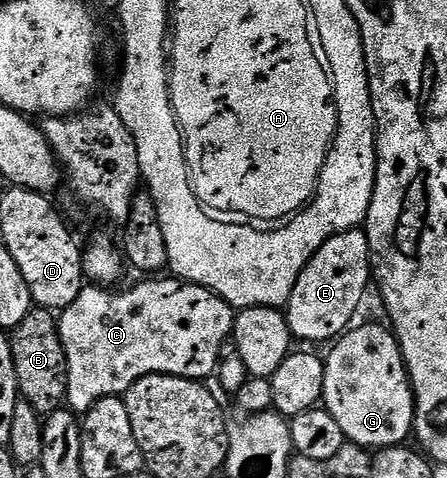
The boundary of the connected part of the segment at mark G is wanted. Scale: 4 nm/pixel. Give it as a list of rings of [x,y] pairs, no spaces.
[[[370,322],[367,326],[357,326],[341,335],[329,347],[330,355],[325,355],[324,409],[332,416],[332,420],[336,420],[336,424],[340,424],[340,432],[344,432],[347,443],[363,446],[370,452],[403,445],[407,441],[406,437],[411,437],[414,428],[414,387],[410,384],[410,374],[406,371],[406,361],[398,338],[386,324],[377,326]]]

